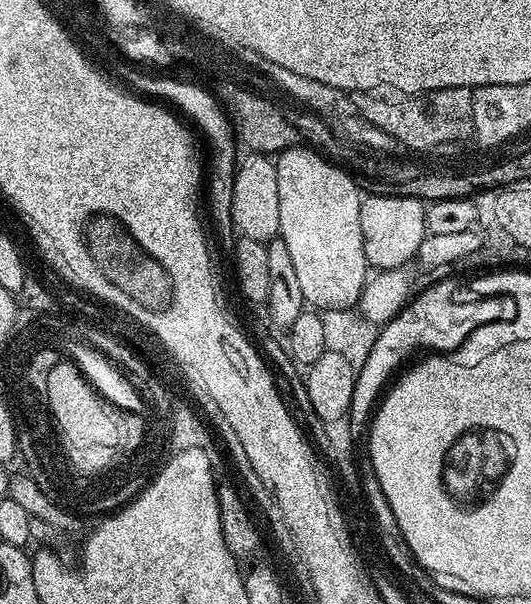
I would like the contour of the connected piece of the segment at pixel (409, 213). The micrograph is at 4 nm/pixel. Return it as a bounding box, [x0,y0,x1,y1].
[359,193,427,271]

